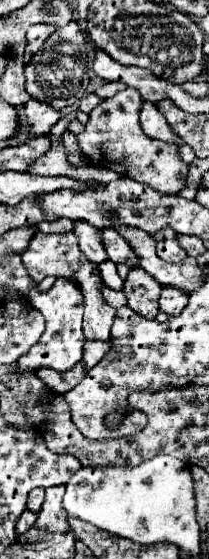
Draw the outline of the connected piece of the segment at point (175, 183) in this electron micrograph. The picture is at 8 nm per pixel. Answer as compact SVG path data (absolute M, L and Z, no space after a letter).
M130 87L120 91L112 99L100 101L94 107L94 113L90 115L86 131L78 135L78 143L92 165L114 169L122 175L128 175L130 179L152 185L160 193L176 195L180 189L184 189L188 165L178 159L178 149L174 143L164 143L142 133L138 121L140 107L142 97Z

